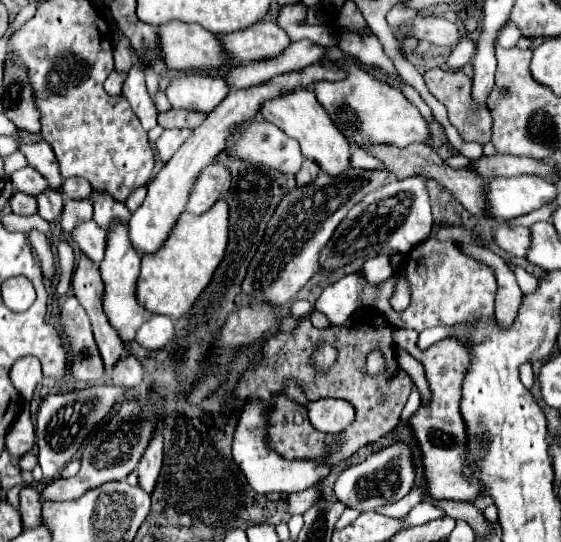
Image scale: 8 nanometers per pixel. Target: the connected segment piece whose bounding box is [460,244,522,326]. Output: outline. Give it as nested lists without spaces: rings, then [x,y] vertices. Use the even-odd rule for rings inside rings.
[[[460,244],[460,250],[486,264],[488,268],[494,270],[496,274],[496,280],[498,280],[498,290],[495,298],[495,316],[497,322],[508,326],[514,316],[516,316],[516,310],[520,306],[520,300],[522,300],[522,290],[514,278],[514,272],[508,268],[508,264],[498,256],[494,254],[492,250],[484,248],[484,246],[476,246],[476,244]]]

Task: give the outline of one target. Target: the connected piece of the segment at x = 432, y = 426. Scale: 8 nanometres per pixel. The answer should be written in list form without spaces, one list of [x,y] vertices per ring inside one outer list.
[[[397,329],[393,338],[398,348],[406,350],[424,366],[426,380],[432,390],[432,398],[428,406],[422,404],[408,418],[408,426],[412,428],[412,434],[422,452],[422,466],[424,466],[424,478],[428,484],[428,494],[434,500],[474,502],[476,496],[482,494],[482,484],[478,484],[478,480],[474,480],[470,472],[464,472],[466,466],[462,464],[462,456],[466,454],[466,440],[464,440],[466,426],[462,424],[462,418],[458,414],[458,398],[460,398],[460,388],[462,388],[462,376],[466,374],[468,348],[462,346],[462,342],[454,338],[446,338],[432,344],[428,350],[420,350],[416,345],[418,333],[407,329]]]

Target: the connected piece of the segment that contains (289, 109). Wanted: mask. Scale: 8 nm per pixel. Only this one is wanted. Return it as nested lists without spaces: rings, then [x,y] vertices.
[[[294,92],[294,96],[282,96],[282,100],[270,100],[262,106],[262,118],[278,126],[286,136],[298,140],[304,158],[314,160],[322,172],[330,176],[340,176],[350,168],[350,144],[332,124],[326,110],[316,100],[314,92]]]

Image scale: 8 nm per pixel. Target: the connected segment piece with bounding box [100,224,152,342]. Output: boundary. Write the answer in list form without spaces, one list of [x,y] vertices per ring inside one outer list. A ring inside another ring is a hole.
[[[114,224],[114,228],[108,230],[108,246],[106,246],[106,258],[100,264],[102,280],[104,280],[104,312],[108,316],[108,322],[112,328],[116,328],[122,342],[134,342],[134,336],[138,328],[150,320],[150,312],[144,310],[136,300],[136,280],[140,274],[140,260],[134,256],[134,250],[130,248],[130,238],[126,236],[124,224]]]

